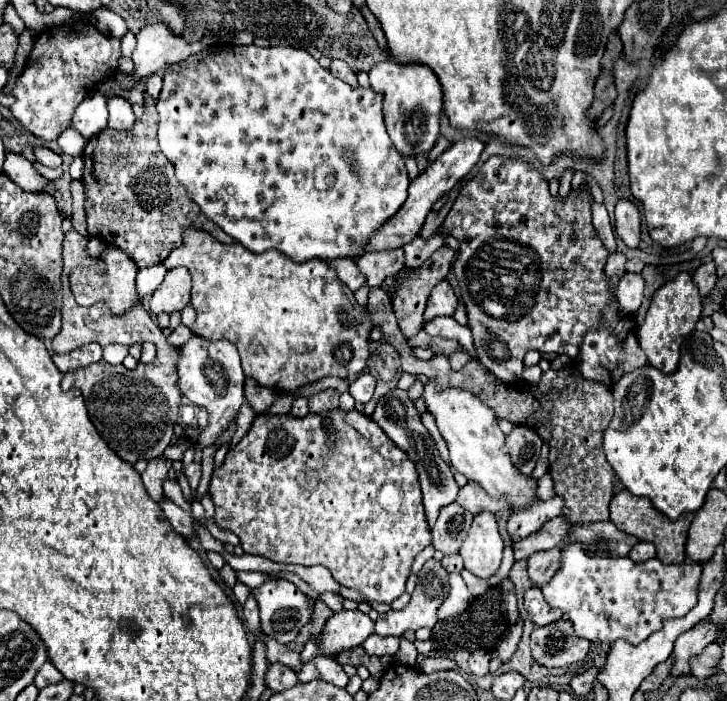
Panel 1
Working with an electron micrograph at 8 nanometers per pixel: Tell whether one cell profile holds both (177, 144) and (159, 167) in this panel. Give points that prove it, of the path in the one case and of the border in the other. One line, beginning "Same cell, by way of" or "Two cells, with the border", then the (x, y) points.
Two cells, with the border (155, 103), (156, 112), (158, 112), (160, 119), (158, 124), (159, 147), (164, 156), (174, 165), (180, 184), (184, 185), (191, 199), (199, 205)

